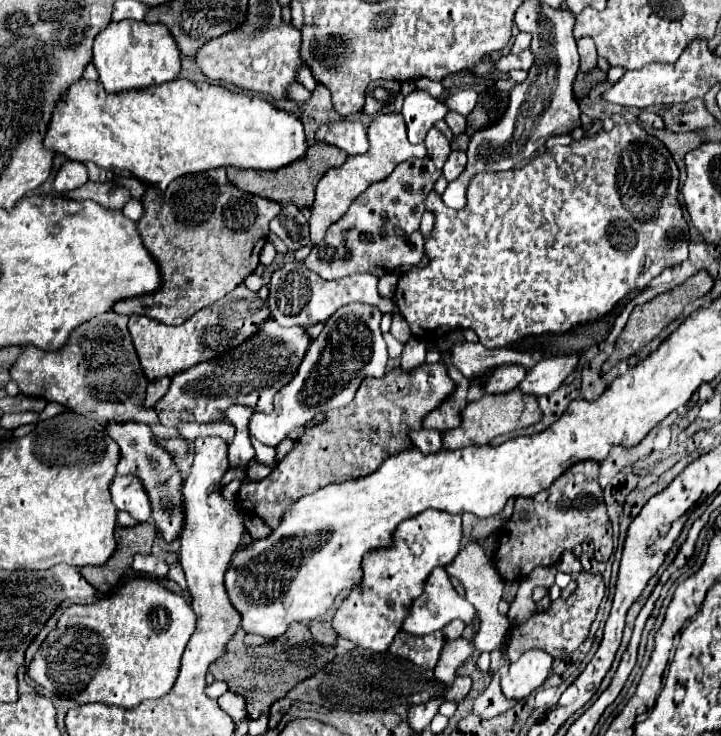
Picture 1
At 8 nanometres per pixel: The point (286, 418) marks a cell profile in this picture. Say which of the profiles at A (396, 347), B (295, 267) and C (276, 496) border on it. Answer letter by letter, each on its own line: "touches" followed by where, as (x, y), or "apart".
A: touches (385, 344)
B: touches (356, 302)
C: touches (356, 392)

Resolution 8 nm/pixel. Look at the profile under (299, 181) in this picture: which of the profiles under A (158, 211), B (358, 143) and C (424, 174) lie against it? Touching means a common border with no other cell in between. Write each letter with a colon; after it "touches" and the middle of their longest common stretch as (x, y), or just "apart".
A: touches (248, 192)
B: touches (332, 146)
C: apart

